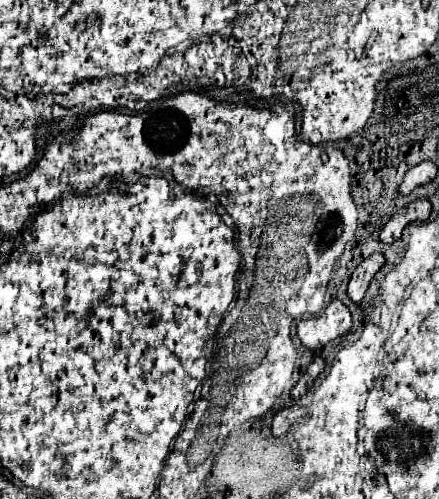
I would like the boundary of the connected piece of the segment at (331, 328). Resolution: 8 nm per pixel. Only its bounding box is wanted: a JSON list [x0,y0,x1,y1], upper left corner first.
[297,301,352,349]

